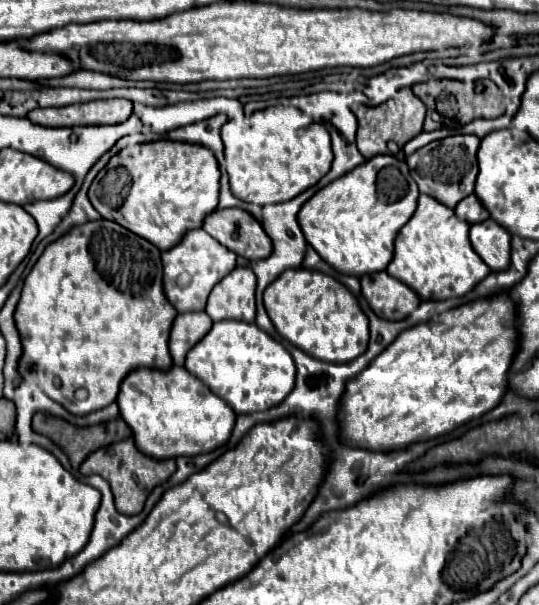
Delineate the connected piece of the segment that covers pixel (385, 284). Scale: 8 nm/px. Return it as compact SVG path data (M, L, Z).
M386 271L362 275L360 285L370 309L378 313L380 319L406 319L420 305L418 295L398 279L390 277Z

